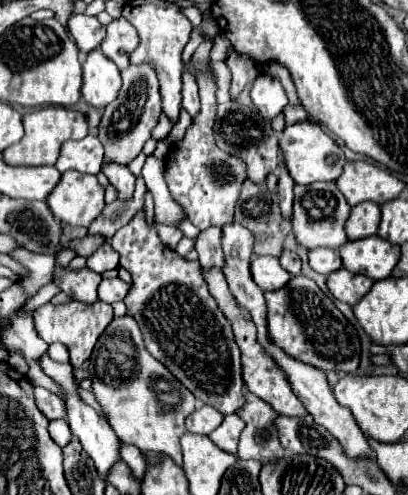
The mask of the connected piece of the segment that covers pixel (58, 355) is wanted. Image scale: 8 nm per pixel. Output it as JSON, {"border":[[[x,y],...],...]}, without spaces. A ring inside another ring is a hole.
{"border":[[[52,343],[50,349],[48,349],[48,355],[50,355],[52,361],[68,363],[68,349],[66,349],[62,343]]]}

